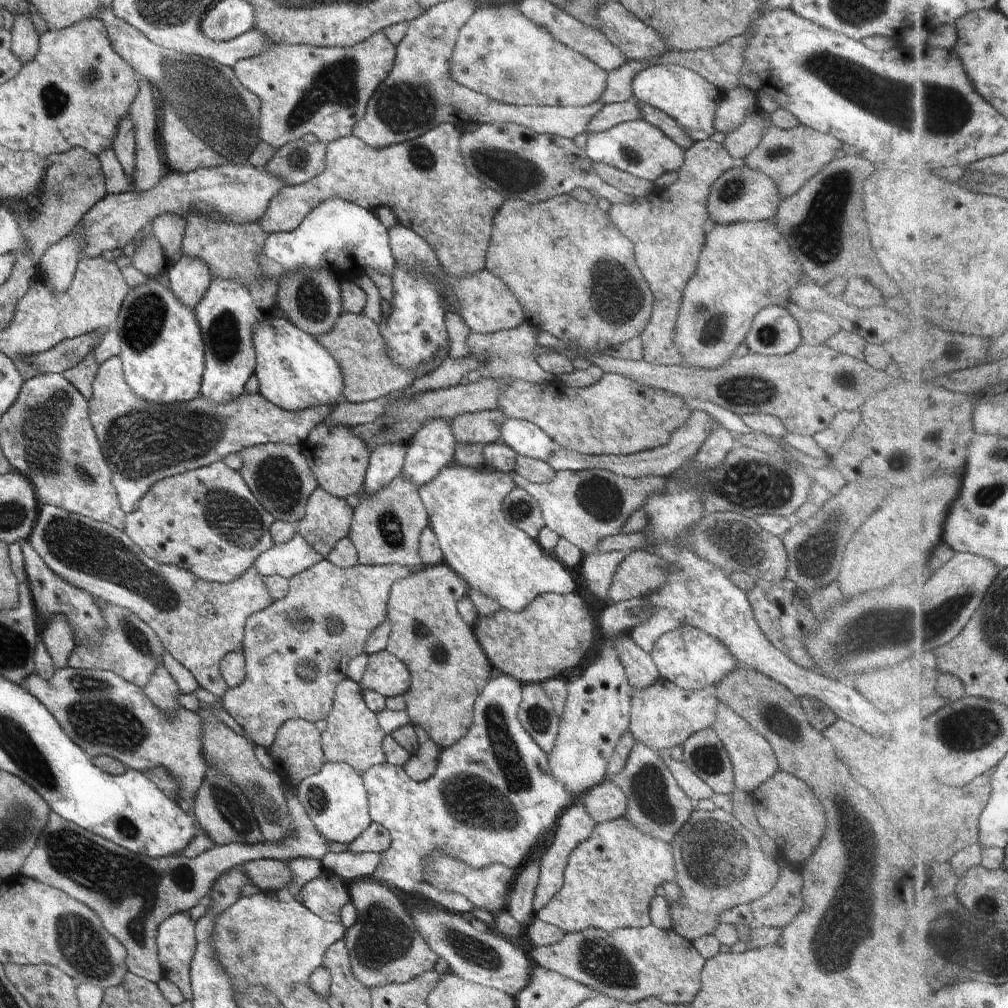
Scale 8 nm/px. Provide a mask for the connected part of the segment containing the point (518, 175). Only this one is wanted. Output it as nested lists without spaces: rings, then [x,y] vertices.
[[[512,123],[487,124],[479,125],[476,131],[461,135],[459,147],[468,172],[505,199],[539,203],[556,195],[568,195],[575,188],[582,187],[606,198],[611,204],[626,204],[634,200],[606,184],[598,176],[584,149],[578,147],[573,140],[558,135],[541,135],[525,126]]]

